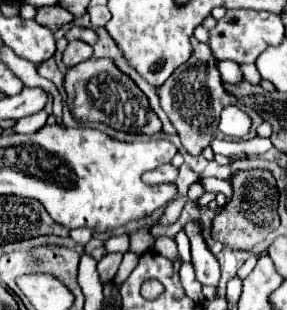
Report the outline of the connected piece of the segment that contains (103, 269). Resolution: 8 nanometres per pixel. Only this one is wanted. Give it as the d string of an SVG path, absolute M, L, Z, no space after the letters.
M106 253L102 261L98 261L98 273L102 283L110 283L114 279L120 261L122 261L122 253Z

